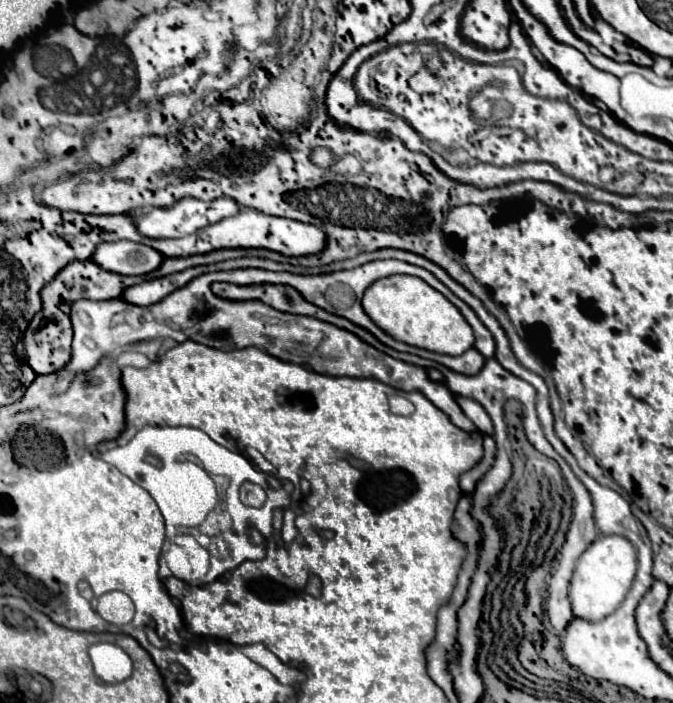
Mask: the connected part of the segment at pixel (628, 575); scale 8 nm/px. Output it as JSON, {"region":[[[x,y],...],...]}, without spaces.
{"region":[[[599,536],[583,552],[571,578],[569,598],[575,618],[587,622],[599,622],[601,618],[617,610],[617,606],[621,606],[625,594],[631,588],[631,582],[635,578],[635,566],[637,566],[637,556],[629,540],[625,540],[623,536]]]}

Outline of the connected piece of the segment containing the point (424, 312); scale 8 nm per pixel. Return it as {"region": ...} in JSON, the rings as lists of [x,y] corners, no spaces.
{"region":[[[387,276],[373,282],[361,300],[365,314],[391,338],[437,354],[463,354],[473,348],[473,330],[461,312],[437,290],[415,276]]]}

